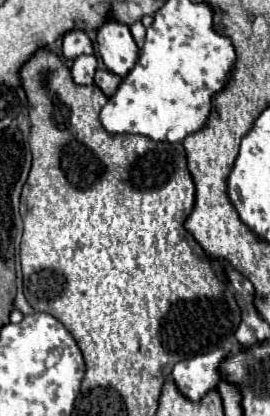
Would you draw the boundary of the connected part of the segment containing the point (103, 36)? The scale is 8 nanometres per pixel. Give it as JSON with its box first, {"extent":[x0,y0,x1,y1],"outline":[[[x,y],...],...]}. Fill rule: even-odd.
{"extent":[98,22,138,78],"outline":[[[106,22],[98,30],[98,52],[112,74],[124,78],[138,60],[138,46],[126,24]]]}

